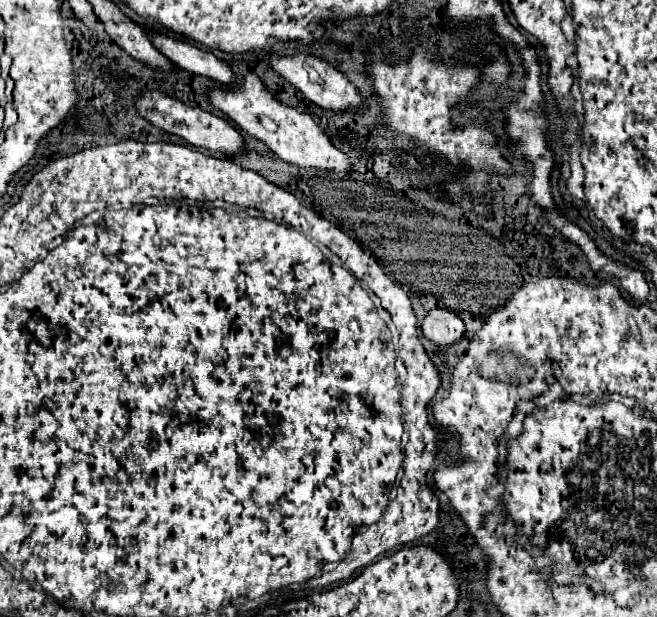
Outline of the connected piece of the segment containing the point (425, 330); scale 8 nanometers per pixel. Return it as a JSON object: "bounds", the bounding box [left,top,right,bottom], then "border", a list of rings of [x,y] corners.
{"bounds":[422,308,466,346],"border":[[[442,308],[432,310],[422,322],[422,334],[434,344],[452,346],[462,340],[464,332],[466,332],[464,322],[454,312],[448,312]]]}

